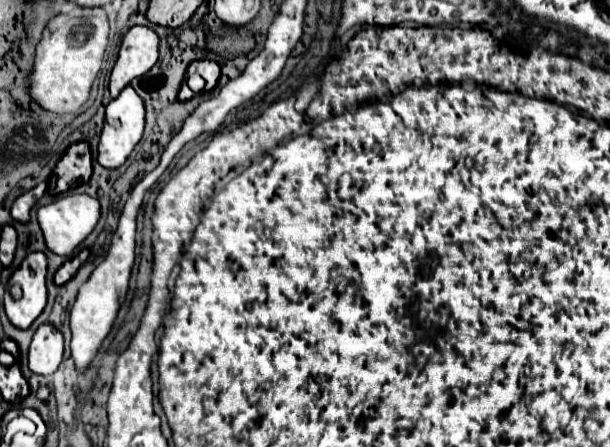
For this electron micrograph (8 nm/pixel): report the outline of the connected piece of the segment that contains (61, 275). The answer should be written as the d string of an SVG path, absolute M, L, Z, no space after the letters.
M83 248L71 258L71 260L67 260L57 272L55 272L55 278L53 278L53 282L57 284L57 286L61 286L61 284L65 284L67 280L71 280L73 278L73 274L79 270L79 266L85 262L85 260L89 260L91 256L90 248Z

